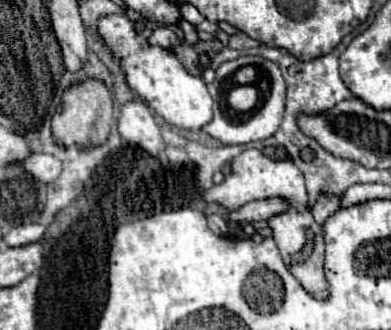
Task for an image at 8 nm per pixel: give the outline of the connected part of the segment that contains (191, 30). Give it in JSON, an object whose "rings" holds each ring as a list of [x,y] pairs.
{"rings":[[[180,20],[180,28],[182,28],[182,32],[184,32],[184,44],[188,44],[188,46],[194,46],[196,42],[198,42],[198,34],[196,34],[196,28],[190,24],[190,22],[186,22],[186,20]]]}

